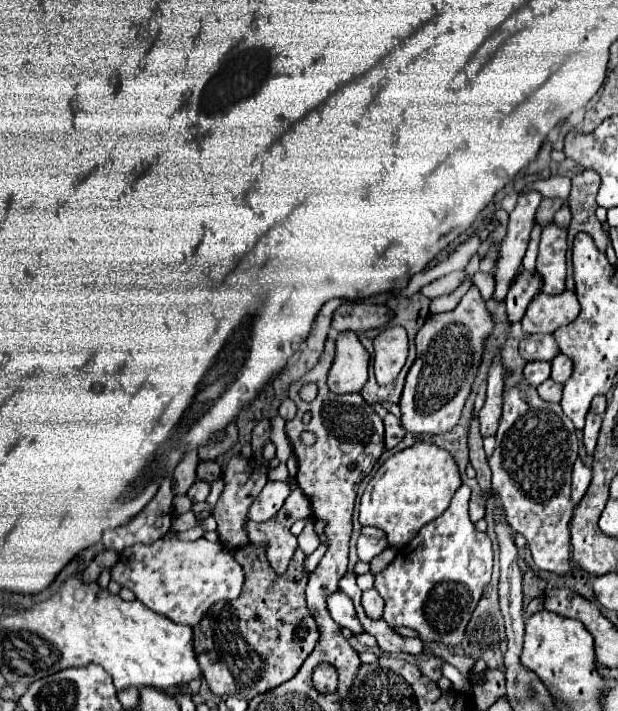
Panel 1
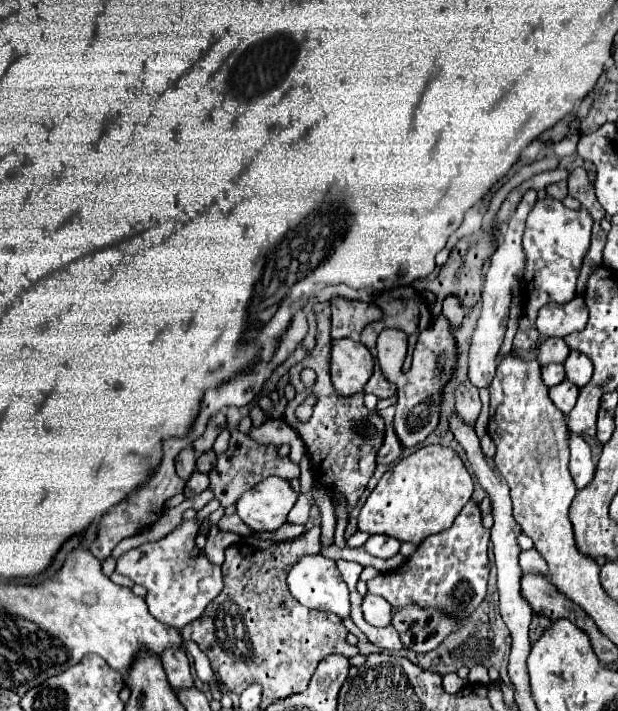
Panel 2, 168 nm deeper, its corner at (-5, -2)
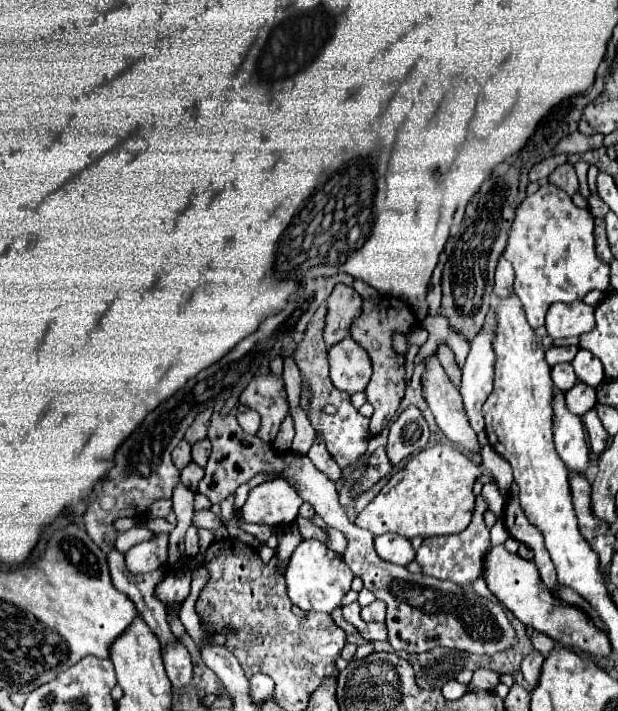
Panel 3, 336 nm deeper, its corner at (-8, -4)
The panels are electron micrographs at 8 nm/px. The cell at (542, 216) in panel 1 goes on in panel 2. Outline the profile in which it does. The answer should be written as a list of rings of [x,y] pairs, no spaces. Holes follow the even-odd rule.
[[[567,181],[556,182],[556,184],[550,184],[548,188],[546,188],[546,192],[548,192],[548,196],[550,198],[556,198],[556,200],[562,200],[568,195],[568,186]]]

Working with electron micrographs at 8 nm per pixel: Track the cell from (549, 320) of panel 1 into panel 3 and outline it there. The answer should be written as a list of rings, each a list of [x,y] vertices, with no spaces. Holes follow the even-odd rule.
[[[575,300],[571,304],[553,304],[547,310],[547,322],[545,328],[551,338],[569,338],[569,336],[581,336],[595,326],[593,318],[595,308],[587,306],[581,300]]]

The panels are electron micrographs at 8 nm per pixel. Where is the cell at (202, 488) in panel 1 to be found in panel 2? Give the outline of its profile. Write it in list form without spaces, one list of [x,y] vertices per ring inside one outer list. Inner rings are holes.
[[[196,470],[196,472],[194,472],[194,476],[190,476],[190,480],[186,482],[184,496],[186,496],[186,498],[194,498],[194,496],[198,496],[200,492],[204,492],[208,486],[210,486],[210,480],[208,480],[208,476]]]

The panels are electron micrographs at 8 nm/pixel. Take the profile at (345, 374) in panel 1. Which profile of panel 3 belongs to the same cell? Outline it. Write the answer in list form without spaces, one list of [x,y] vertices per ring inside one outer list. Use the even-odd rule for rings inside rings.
[[[349,336],[329,348],[329,368],[333,386],[347,394],[363,392],[371,378],[369,356]]]

